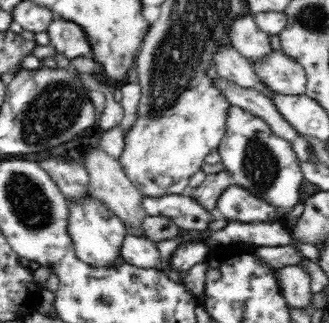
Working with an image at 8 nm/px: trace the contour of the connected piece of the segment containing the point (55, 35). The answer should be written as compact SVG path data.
M57 16L46 32L50 38L49 44L67 60L92 56L91 42L80 25Z

